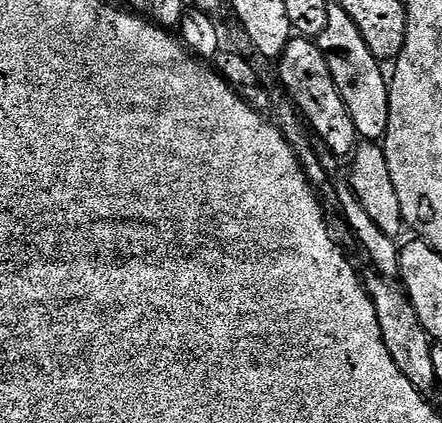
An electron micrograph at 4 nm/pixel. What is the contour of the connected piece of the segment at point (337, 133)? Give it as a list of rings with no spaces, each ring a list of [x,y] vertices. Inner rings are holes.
[[[301,35],[291,36],[282,56],[277,58],[276,76],[286,89],[290,101],[312,130],[313,136],[318,138],[326,149],[330,148],[336,156],[349,158],[360,138],[340,99],[340,91],[336,91],[332,71],[328,71],[328,59],[324,59],[317,40]]]

